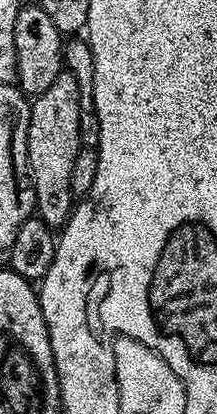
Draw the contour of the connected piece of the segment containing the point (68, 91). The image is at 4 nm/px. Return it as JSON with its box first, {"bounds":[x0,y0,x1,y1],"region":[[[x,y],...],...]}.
{"bounds":[27,71,81,227],"region":[[[61,71],[58,75],[58,79],[54,79],[54,83],[50,83],[50,87],[46,87],[46,91],[39,94],[31,102],[32,110],[30,111],[30,123],[28,124],[28,168],[27,172],[30,174],[31,188],[36,190],[36,208],[35,212],[38,214],[41,221],[45,221],[50,226],[60,227],[64,222],[68,220],[72,215],[74,208],[74,198],[72,195],[72,188],[70,187],[70,175],[74,171],[74,159],[78,159],[78,155],[81,151],[80,144],[80,83],[81,78],[72,71]]]}

